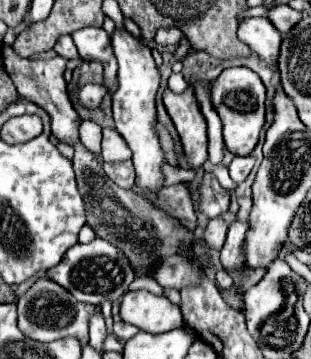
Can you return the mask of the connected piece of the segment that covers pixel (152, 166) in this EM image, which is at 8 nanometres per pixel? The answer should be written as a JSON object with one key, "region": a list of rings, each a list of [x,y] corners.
{"region":[[[116,28],[112,34],[112,46],[114,54],[118,58],[118,90],[112,96],[112,108],[114,108],[114,122],[116,130],[122,134],[122,138],[128,142],[132,150],[132,162],[136,168],[136,184],[142,188],[148,188],[152,192],[158,192],[162,188],[162,172],[160,166],[164,164],[164,154],[158,142],[158,134],[154,130],[156,126],[156,92],[160,86],[160,72],[154,64],[150,48],[124,28]]]}

